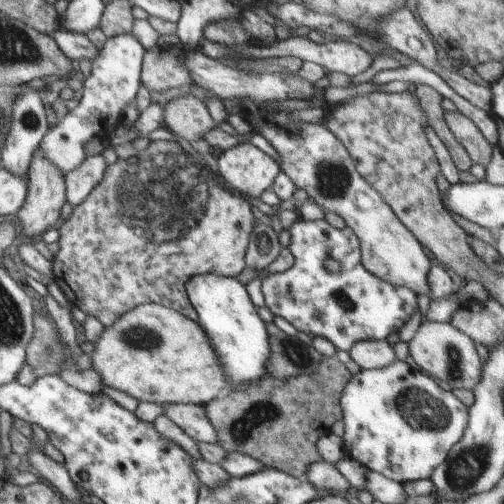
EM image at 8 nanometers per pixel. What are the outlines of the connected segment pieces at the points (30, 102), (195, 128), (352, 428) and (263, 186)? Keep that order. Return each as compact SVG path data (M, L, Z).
M25 92L14 100L11 125L1 150L1 164L12 175L26 175L30 166L33 152L38 148L40 141L49 130L49 109L43 106L39 92Z
M191 94L178 96L170 100L164 107L164 123L178 136L188 142L200 140L205 134L217 126L210 117L206 104Z
M399 360L381 369L362 369L352 375L341 396L341 409L345 454L401 484L430 479L434 469L446 460L450 449L462 438L469 417L469 409L452 391L443 390L427 373Z
M249 140L226 149L217 159L222 178L246 196L260 197L281 172L277 160Z

